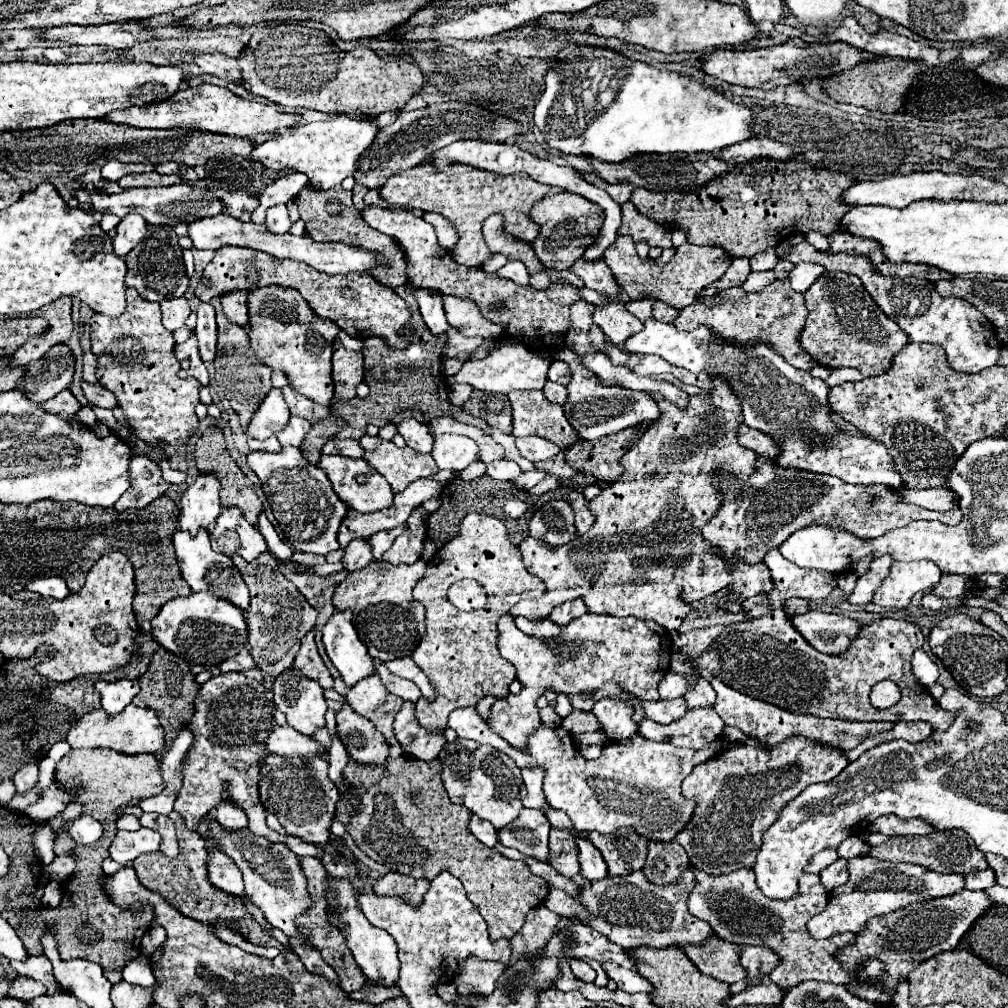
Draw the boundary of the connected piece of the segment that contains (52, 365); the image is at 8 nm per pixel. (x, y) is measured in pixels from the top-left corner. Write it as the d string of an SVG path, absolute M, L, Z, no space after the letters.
M56 345L42 359L28 365L20 389L36 403L58 395L72 383L76 357L68 345Z

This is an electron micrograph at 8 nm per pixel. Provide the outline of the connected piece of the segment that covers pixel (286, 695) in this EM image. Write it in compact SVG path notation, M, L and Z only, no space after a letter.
M296 667L282 671L274 679L274 703L286 715L288 725L298 733L312 735L324 727L324 713L328 709L322 687L300 673Z

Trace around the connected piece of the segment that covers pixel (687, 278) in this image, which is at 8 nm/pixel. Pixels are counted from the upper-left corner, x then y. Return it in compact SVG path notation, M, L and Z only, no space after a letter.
M618 235L616 241L604 251L604 263L612 269L616 281L630 295L630 299L644 299L646 297L652 301L662 301L674 309L682 309L682 307L692 305L692 303L702 303L706 307L714 307L714 305L722 303L722 299L718 295L702 297L700 291L704 287L708 287L710 283L718 281L731 262L732 257L720 247L684 243L676 249L672 259L660 269L660 267L656 267L654 259L638 257L638 253L634 249L634 241L630 235Z

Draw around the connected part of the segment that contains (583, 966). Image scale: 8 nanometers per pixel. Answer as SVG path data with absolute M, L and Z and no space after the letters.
M572 959L572 961L570 961L570 967L572 967L572 973L574 973L578 979L582 979L582 981L586 981L586 983L594 983L596 971L594 971L586 961Z

